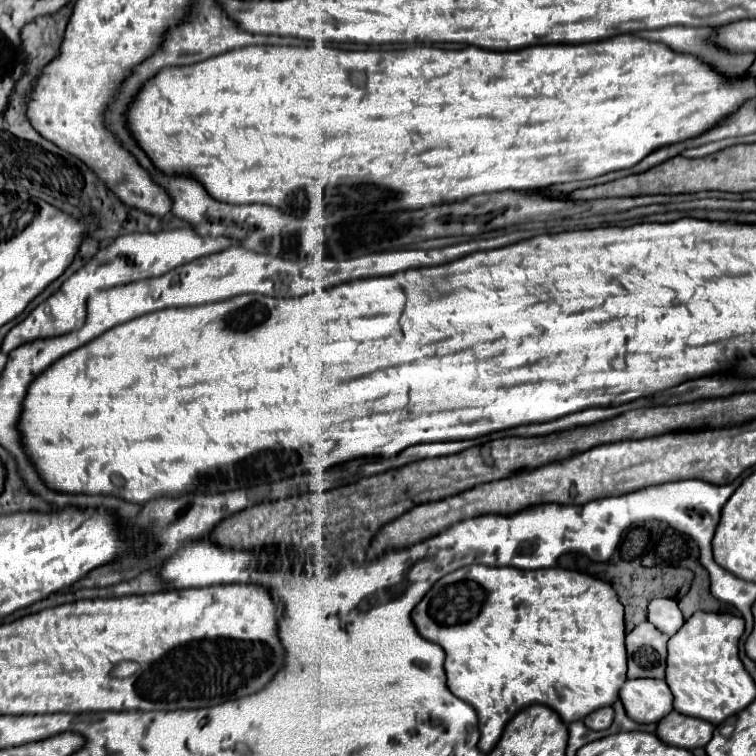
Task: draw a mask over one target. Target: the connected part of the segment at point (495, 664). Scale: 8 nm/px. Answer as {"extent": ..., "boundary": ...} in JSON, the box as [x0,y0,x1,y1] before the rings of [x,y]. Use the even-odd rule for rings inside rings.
{"extent":[411,565,627,753],"boundary":[[[469,565],[469,567],[461,567],[445,577],[441,577],[431,589],[429,593],[421,599],[421,603],[413,609],[411,619],[419,631],[419,635],[427,641],[437,643],[443,651],[445,651],[445,671],[447,671],[447,687],[451,689],[453,695],[457,695],[459,699],[463,699],[465,703],[469,703],[479,717],[479,731],[481,731],[481,739],[479,739],[479,749],[483,753],[489,753],[493,749],[493,745],[497,745],[507,721],[525,705],[531,703],[541,703],[541,705],[549,705],[551,709],[555,709],[559,713],[559,717],[565,723],[573,723],[573,721],[581,721],[583,717],[587,717],[589,713],[593,713],[593,709],[601,709],[605,705],[613,705],[621,685],[627,681],[627,655],[625,655],[625,609],[617,599],[617,593],[613,591],[613,587],[600,578],[585,574],[579,571],[573,571],[562,567],[552,567],[547,569],[537,569],[532,571],[513,569],[513,567],[487,567],[487,565]]]}

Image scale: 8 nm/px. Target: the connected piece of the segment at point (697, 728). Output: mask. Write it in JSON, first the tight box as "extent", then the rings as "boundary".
{"extent":[657,711,713,749],"boundary":[[[671,711],[659,721],[657,737],[667,745],[697,749],[697,747],[705,747],[711,741],[713,725],[703,719],[687,717],[683,713]]]}

